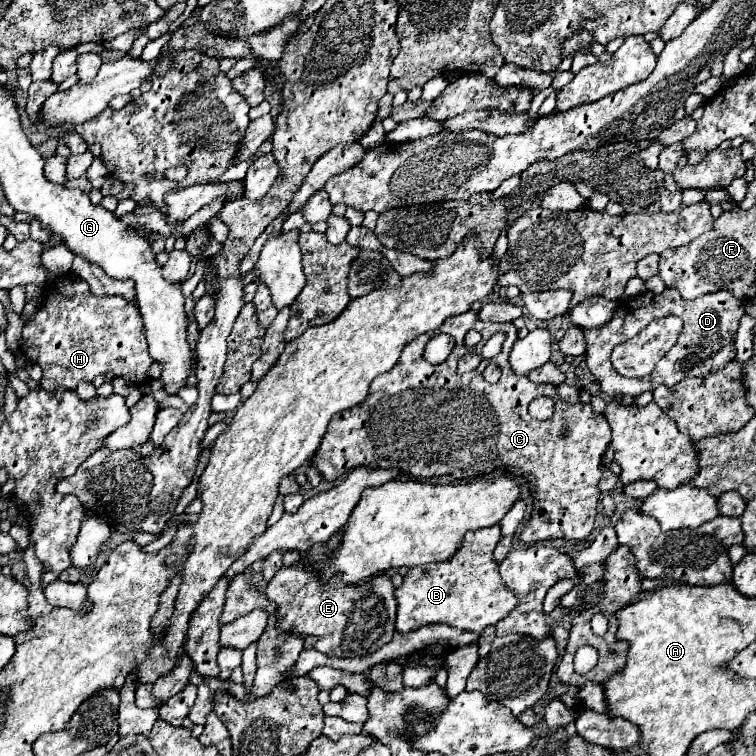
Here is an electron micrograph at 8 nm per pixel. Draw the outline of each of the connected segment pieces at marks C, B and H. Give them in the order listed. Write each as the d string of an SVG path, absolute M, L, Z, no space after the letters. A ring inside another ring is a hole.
M472 310L444 320L444 324L436 332L422 334L416 340L412 340L402 350L400 360L390 372L374 378L364 404L344 410L332 418L330 430L320 442L320 448L316 450L310 464L318 468L324 480L330 480L330 482L338 480L340 476L346 476L356 466L400 468L418 480L426 480L442 474L454 474L460 480L474 480L496 470L500 472L508 470L512 473L516 471L515 473L522 473L524 478L528 478L530 492L534 498L534 510L520 536L524 544L542 542L542 540L582 540L582 542L588 540L592 534L597 504L600 500L598 480L602 476L602 456L610 444L610 424L602 414L594 412L590 404L584 404L584 402L570 404L562 400L556 392L556 386L534 384L528 380L528 376L516 376L516 372L512 372L508 364L508 354L516 340L518 340L518 330L514 328L512 322L502 322L502 324L486 322L486 320L480 320L478 314ZM470 328L478 330L482 334L482 340L476 346L466 348L462 340ZM442 332L452 334L452 338L456 340L456 346L452 348L450 356L442 364L430 364L424 358L424 348L430 338ZM496 332L506 332L502 352L494 360L482 360L474 372L458 374L456 372L458 360L468 352L480 354L484 342ZM488 364L496 364L502 370L502 376L496 384L488 384L482 378L482 372ZM536 396L550 396L556 402L556 412L546 422L536 420L528 414L528 404ZM562 428L568 428L566 438L560 436Z
M498 524L484 530L468 532L464 536L464 546L450 560L408 570L402 586L394 592L398 600L396 630L412 632L424 624L438 622L458 630L480 634L486 626L494 626L498 620L508 616L508 612L516 608L518 600L510 590L504 588L498 574L498 564L492 558L498 540Z
M60 276L56 284L50 286L44 306L36 312L34 320L24 326L22 338L24 356L44 370L40 386L50 392L56 392L56 388L76 390L82 380L92 382L96 376L122 377L135 386L145 384L150 379L148 371L152 366L152 356L148 354L144 324L136 302L124 300L120 296L94 296L88 284L76 276Z

